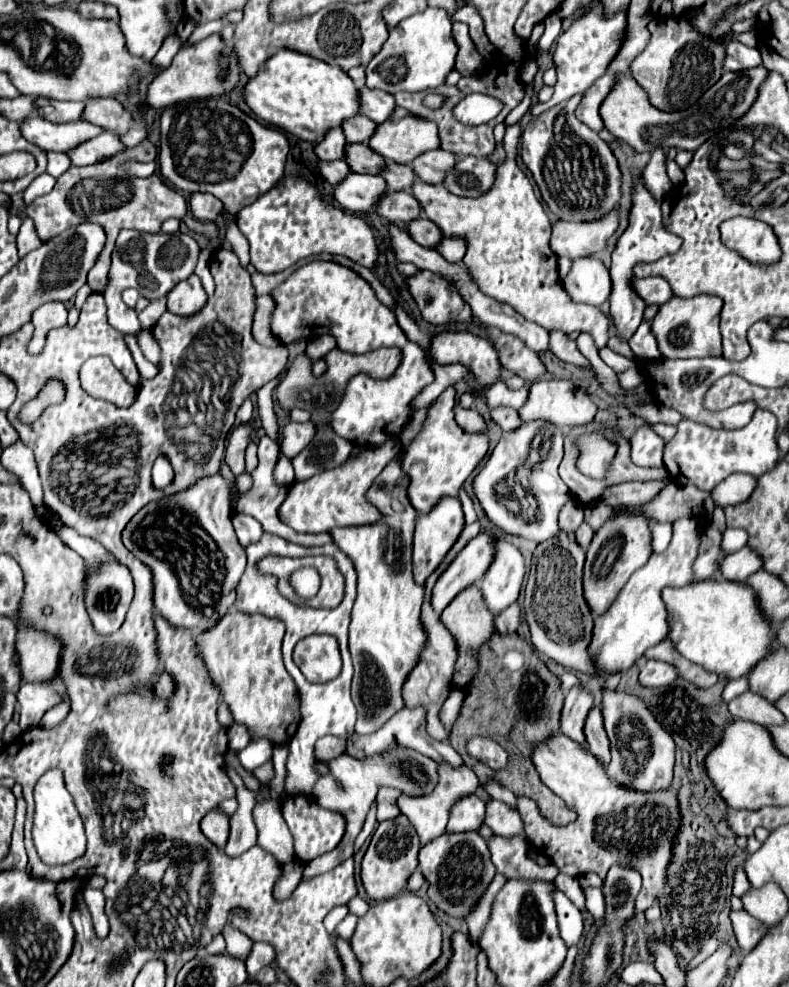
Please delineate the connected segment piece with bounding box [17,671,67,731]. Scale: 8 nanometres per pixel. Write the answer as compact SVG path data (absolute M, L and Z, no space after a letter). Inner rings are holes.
M59 671L55 673L53 681L23 683L17 693L17 701L19 701L19 713L21 713L21 721L19 721L21 731L35 729L45 711L67 701L65 683Z

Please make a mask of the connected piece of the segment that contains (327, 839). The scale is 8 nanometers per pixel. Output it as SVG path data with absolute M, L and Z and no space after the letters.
M287 797L285 807L283 807L283 817L295 839L295 855L301 861L311 861L319 855L331 851L333 847L337 847L337 843L341 841L341 837L345 833L345 819L339 813L333 813L333 811L317 805L313 797Z

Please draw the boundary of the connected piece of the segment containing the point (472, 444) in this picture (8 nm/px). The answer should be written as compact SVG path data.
M454 387L439 395L429 411L429 419L425 421L421 435L411 443L407 457L403 459L403 471L411 477L409 499L419 513L429 513L441 497L457 497L465 479L477 469L489 451L487 435L469 435L455 421L455 395Z

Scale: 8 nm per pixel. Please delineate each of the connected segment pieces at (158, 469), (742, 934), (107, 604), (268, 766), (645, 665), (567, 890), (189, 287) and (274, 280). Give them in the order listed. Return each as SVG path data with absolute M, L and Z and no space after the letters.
M159 457L153 465L153 485L155 487L167 487L173 481L173 467L165 457Z
M731 911L731 921L737 941L745 951L751 951L769 933L769 927L759 919L753 919L747 911Z
M117 563L117 565L107 565L97 573L89 571L89 579L85 587L85 605L87 605L87 611L91 615L91 621L97 633L101 635L115 633L125 621L131 599L133 599L133 579L125 565Z
M272 760L267 761L264 765L255 769L255 771L253 771L253 775L261 783L269 783L269 781L271 781L271 779L274 777L274 767Z
M643 659L639 663L639 681L645 685L645 687L667 687L669 683L673 683L679 673L673 665L669 663L661 663L661 661L649 661L649 659Z
M559 873L557 879L555 879L555 883L573 901L575 907L579 907L581 911L587 911L587 907L585 907L585 895L583 895L583 889L579 885L579 879L575 879L571 875L565 875L565 873Z
M197 275L177 283L167 295L167 309L175 315L193 315L207 303L207 293Z
M295 265L295 267L289 267L289 269L285 269L285 271L281 271L281 273L273 273L273 275L263 275L263 273L253 273L251 275L251 279L253 279L253 285L255 285L255 289L257 289L257 295L265 295L265 293L269 293L269 291L273 291L273 287L277 287L277 285L281 285L295 269L297 269L299 265Z

